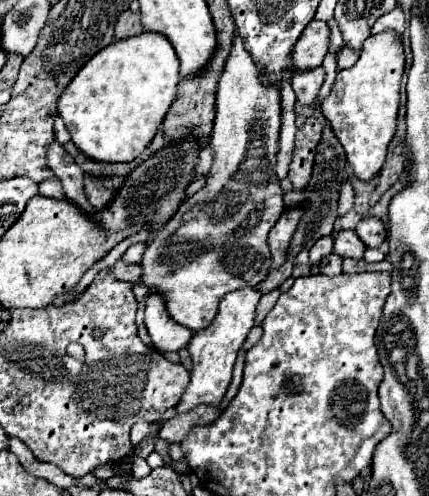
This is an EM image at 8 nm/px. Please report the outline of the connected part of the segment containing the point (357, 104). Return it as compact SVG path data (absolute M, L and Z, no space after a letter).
M391 32L369 36L359 60L351 68L337 72L331 94L321 102L321 112L331 122L331 128L347 154L347 162L361 182L369 182L377 176L385 162L387 146L397 126L403 68L405 54L401 38L395 38Z

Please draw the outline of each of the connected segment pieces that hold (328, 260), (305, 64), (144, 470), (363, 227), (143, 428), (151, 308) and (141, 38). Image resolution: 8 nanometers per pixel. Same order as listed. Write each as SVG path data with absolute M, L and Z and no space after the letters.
M329 254L321 260L321 264L317 264L317 272L325 274L325 276L337 276L337 274L341 274L341 262L343 262L341 256Z
M313 20L299 36L293 48L293 70L307 72L321 66L329 46L329 26L327 22Z
M135 456L135 458L133 458L131 470L133 470L133 476L135 476L135 478L143 478L143 476L147 476L147 474L151 472L149 464L147 464L145 458L141 458L141 456Z
M365 216L359 220L357 228L355 228L357 236L365 242L367 248L379 248L383 242L385 242L385 224L379 220L379 218L373 218L373 216Z
M137 422L135 426L133 426L133 430L131 430L131 440L133 440L133 444L137 444L137 442L141 442L145 436L149 436L149 434L153 434L153 432L157 432L159 430L159 426L155 424L155 422Z
M147 296L145 304L145 326L153 342L153 348L159 354L179 352L181 348L185 348L193 332L181 328L175 320L169 320L169 316L165 316L165 306L161 304L161 300L157 300L157 296Z
M141 32L137 36L113 40L109 46L101 48L59 94L57 114L63 118L73 144L89 158L99 162L131 162L155 136L159 122L177 96L177 82L177 56L169 40L159 32Z

